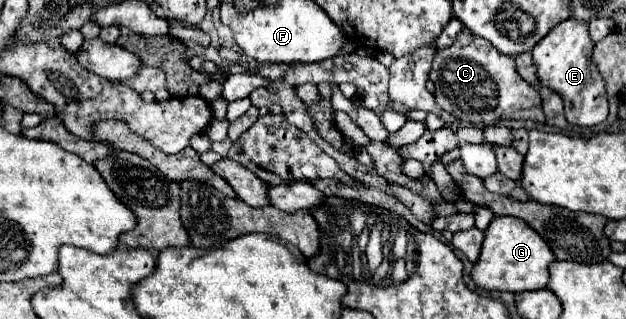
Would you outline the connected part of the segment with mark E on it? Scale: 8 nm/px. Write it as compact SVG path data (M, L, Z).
M569 18L557 24L557 28L553 28L553 32L549 32L549 36L545 36L545 40L537 44L537 48L533 48L533 60L537 66L539 82L555 90L563 98L565 116L571 124L577 126L595 126L603 122L609 114L605 80L601 78L591 56L593 40L589 36L589 26L587 22L581 22L577 18Z

